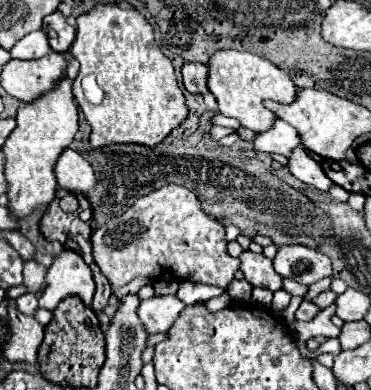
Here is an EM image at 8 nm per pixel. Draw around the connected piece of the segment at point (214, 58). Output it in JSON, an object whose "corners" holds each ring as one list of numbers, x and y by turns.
{"corners":[[218,50,210,56,208,90,214,94,220,114,236,118,242,126,254,132,264,132,276,120,276,116,268,108,264,108,264,100,290,104,296,96,296,86,286,72,282,72,262,56,240,50]]}

